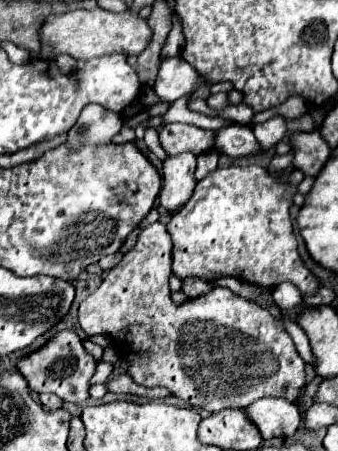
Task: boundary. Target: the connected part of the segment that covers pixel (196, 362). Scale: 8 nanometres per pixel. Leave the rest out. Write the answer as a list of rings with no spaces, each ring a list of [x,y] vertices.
[[[154,222],[144,228],[136,246],[106,272],[100,288],[80,304],[78,322],[82,330],[88,336],[110,336],[114,342],[123,345],[121,353],[128,361],[128,376],[132,376],[136,384],[146,388],[164,386],[170,390],[170,394],[182,398],[190,406],[204,408],[208,412],[220,412],[224,408],[246,408],[264,396],[296,402],[306,384],[306,372],[304,360],[300,358],[284,326],[272,318],[266,308],[252,300],[244,300],[228,288],[214,288],[212,292],[190,298],[184,304],[174,304],[169,287],[172,275],[170,252],[172,242],[164,224]]]

